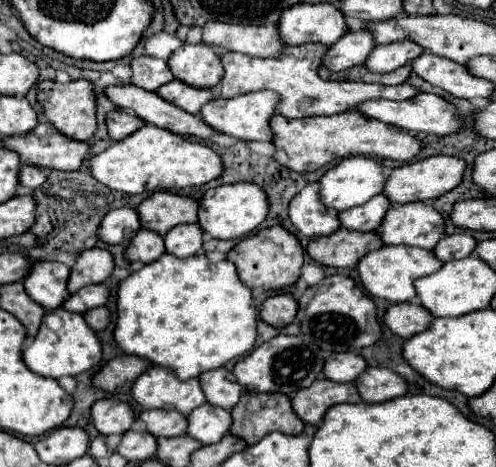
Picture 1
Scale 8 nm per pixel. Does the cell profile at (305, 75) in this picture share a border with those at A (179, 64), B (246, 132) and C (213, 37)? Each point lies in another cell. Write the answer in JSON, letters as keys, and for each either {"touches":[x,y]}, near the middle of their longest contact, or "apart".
{"A":{"touches":[221,67]},"B":{"touches":[253,92]},"C":{"touches":[257,56]}}

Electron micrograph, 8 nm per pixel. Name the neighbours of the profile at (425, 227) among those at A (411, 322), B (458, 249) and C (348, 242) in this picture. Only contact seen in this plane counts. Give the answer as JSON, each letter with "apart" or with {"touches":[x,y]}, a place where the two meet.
{"A":"apart","B":{"touches":[438,241]},"C":{"touches":[380,236]}}

